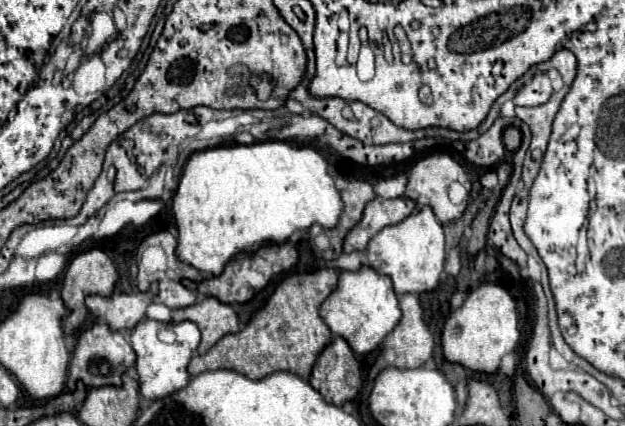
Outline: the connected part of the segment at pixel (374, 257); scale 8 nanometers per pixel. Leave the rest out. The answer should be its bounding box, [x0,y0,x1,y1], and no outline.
[367,207,445,295]

